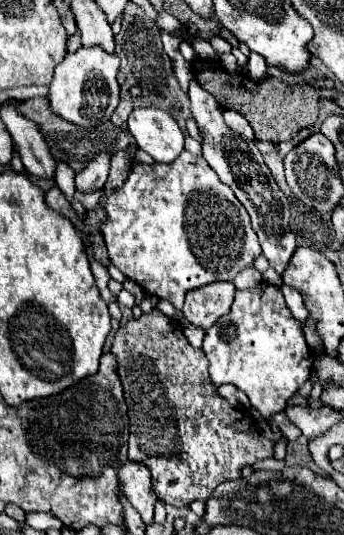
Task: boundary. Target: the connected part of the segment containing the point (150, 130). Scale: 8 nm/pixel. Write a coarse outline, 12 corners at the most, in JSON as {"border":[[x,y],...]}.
{"border":[[134,108],[128,130],[138,148],[170,164],[184,150],[176,120]]}

